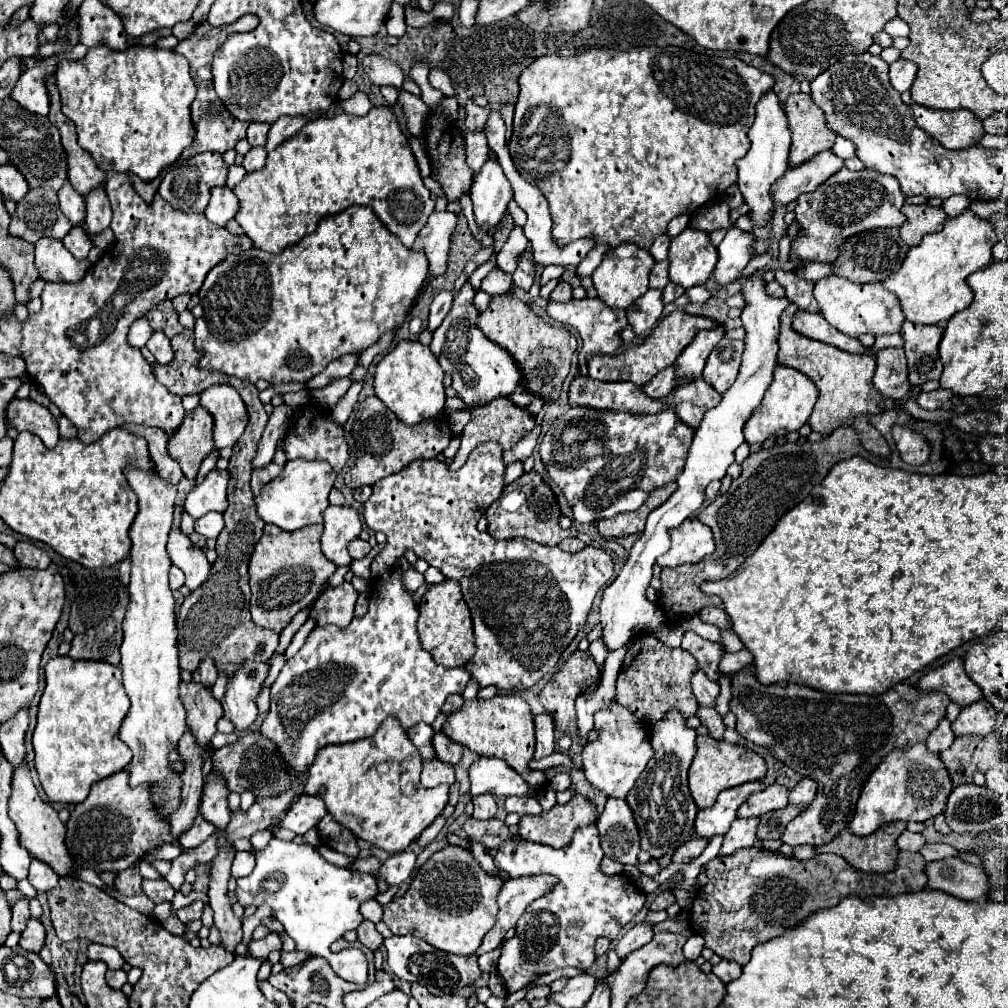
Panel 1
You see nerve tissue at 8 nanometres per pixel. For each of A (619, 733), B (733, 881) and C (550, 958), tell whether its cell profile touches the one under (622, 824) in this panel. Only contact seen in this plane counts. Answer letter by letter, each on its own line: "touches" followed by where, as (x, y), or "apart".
A: touches (616, 798)
B: apart
C: touches (599, 839)

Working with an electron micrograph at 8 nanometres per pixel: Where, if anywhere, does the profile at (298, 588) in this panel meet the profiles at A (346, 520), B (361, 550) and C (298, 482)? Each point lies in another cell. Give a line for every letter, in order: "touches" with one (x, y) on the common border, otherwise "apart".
A: touches (322, 551)
B: apart
C: touches (293, 530)

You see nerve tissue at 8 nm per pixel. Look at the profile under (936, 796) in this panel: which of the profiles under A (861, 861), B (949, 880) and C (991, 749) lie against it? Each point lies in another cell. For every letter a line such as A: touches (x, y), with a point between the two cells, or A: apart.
A: touches (875, 830)
B: apart
C: touches (947, 769)

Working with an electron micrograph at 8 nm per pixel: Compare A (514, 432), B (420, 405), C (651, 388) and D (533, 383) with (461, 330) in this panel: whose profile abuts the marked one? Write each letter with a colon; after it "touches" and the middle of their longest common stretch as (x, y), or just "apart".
A: touches (490, 402)
B: touches (436, 359)
C: apart
D: touches (503, 347)

